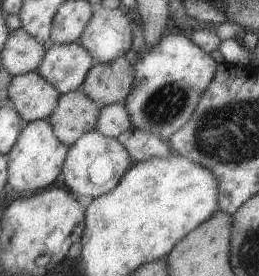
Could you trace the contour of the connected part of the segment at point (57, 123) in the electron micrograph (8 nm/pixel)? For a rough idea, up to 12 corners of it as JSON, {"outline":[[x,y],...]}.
{"outline":[[77,89],[59,97],[47,121],[71,147],[95,131],[101,105]]}

